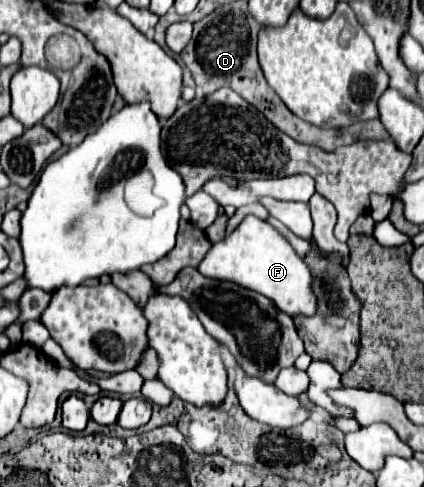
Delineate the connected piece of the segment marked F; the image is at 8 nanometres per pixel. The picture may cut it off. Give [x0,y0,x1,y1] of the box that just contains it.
[196,215,316,315]

